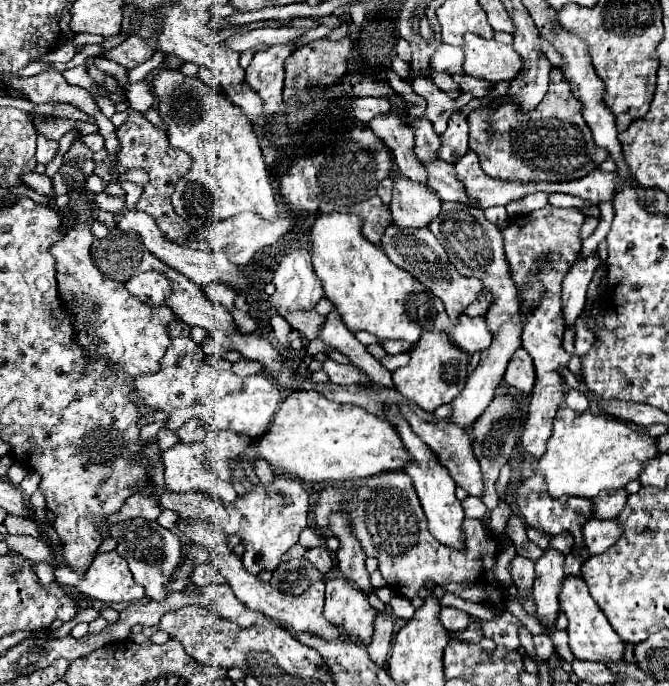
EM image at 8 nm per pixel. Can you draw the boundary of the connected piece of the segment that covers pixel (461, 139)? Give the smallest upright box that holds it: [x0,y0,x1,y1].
[441,109,469,163]

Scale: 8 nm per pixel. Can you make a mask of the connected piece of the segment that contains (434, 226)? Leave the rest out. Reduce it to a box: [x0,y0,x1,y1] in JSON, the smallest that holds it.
[429,203,517,333]

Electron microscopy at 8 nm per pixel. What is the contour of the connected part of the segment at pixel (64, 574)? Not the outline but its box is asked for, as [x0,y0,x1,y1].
[55,551,145,603]

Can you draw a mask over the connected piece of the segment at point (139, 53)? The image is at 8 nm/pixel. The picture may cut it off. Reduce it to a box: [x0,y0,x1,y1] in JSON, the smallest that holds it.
[105,35,153,69]

